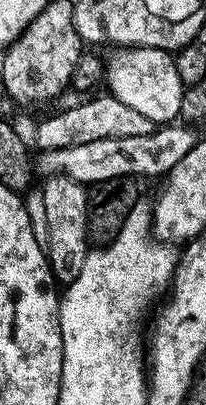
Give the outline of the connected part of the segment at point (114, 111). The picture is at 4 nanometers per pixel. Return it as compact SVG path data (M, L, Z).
M109 93L98 95L95 99L83 98L75 107L58 109L55 115L50 115L47 119L42 119L38 123L38 128L34 131L34 139L39 144L41 150L64 149L66 146L76 146L87 144L88 141L97 141L101 138L114 137L135 137L152 133L156 125L144 117L137 109L131 109L129 105L124 105Z

